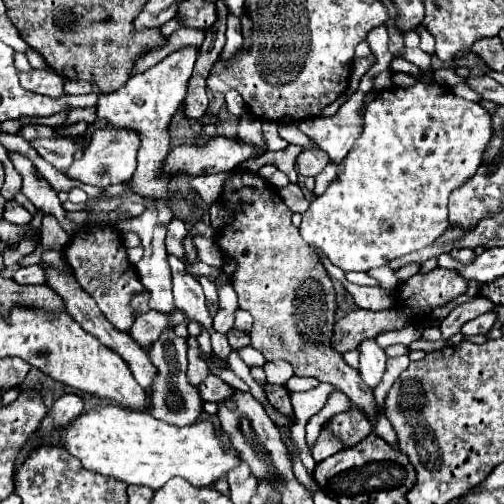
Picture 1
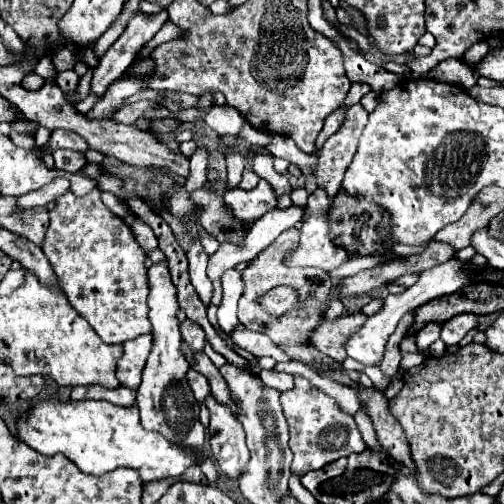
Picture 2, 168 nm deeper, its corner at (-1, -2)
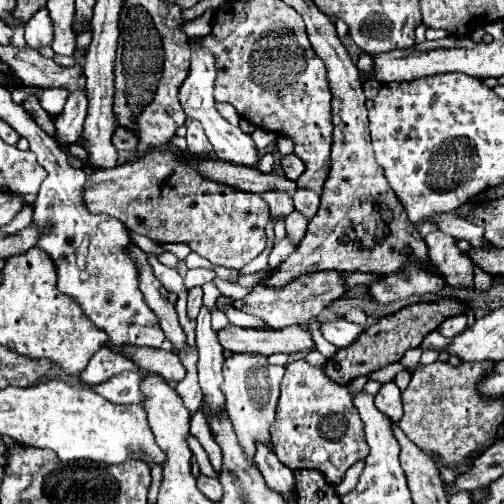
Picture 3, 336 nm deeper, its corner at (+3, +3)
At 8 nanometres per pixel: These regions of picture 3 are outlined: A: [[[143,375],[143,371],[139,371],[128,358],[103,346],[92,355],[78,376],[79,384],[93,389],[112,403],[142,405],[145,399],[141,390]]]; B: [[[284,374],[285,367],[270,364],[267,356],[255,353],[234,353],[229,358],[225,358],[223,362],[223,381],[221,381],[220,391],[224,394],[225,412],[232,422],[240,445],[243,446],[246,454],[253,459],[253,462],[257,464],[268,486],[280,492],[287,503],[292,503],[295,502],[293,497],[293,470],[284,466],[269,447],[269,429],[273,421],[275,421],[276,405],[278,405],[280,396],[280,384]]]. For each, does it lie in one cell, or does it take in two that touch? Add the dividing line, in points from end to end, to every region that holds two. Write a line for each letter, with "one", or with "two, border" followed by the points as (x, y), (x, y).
A: two, border (138, 371), (120, 371), (92, 388)
B: two, border (268, 445), (262, 440), (258, 440), (254, 444), (255, 449), (252, 458)

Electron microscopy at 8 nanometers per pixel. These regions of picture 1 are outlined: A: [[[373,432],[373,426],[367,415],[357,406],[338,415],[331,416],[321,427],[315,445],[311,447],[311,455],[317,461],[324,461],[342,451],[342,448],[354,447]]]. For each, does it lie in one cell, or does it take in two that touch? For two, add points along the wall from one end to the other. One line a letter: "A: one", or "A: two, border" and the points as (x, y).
A: two, border (328, 421), (330, 428), (339, 436), (343, 446)

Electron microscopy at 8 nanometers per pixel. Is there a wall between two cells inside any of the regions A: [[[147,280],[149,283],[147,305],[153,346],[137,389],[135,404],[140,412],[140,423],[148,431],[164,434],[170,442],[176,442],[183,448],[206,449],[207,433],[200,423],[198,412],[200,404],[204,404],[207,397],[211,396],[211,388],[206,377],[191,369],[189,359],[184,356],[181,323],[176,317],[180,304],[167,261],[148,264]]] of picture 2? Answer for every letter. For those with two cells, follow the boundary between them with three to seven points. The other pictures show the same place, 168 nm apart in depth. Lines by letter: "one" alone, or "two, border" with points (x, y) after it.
A: two, border (190, 367), (186, 373), (187, 383), (193, 396), (200, 403)

